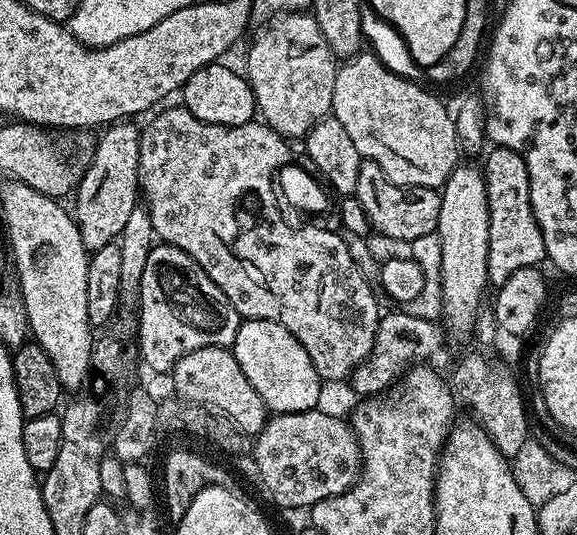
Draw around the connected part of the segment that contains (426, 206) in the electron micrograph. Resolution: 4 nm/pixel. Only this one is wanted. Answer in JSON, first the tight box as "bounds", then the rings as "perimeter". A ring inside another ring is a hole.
{"bounds":[355,161,441,244],"perimeter":[[[362,161],[359,168],[359,184],[355,197],[369,214],[369,220],[374,231],[377,230],[385,238],[394,238],[397,242],[408,244],[419,236],[434,233],[439,224],[439,204],[441,195],[432,186],[400,186],[391,180],[379,168],[379,164]]]}

